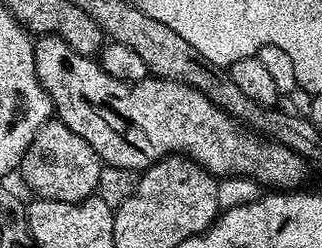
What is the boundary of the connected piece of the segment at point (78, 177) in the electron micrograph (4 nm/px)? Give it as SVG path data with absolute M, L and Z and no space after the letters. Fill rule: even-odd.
M50 120L41 125L39 132L35 132L35 140L31 140L21 161L19 175L34 190L37 198L81 202L98 193L102 167L95 148L91 148L83 136L75 136L75 132L71 132L71 128L59 120Z

